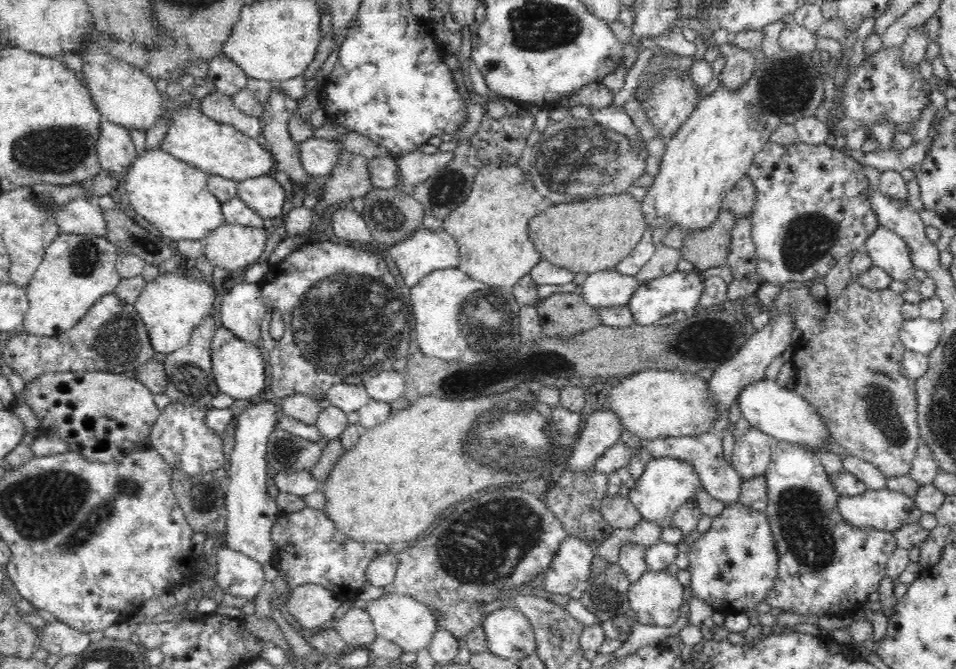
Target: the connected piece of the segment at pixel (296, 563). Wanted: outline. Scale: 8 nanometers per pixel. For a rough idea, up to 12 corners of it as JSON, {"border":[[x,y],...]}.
{"border":[[322,510],[280,513],[277,570],[353,602],[384,542],[342,533]]}

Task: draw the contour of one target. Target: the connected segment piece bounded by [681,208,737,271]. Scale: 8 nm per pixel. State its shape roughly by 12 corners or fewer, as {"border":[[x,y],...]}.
{"border":[[734,213],[685,234],[682,258],[700,271],[726,265]]}

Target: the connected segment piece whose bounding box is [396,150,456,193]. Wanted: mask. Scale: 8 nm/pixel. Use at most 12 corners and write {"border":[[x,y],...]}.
{"border":[[412,151],[396,161],[398,188],[411,192],[454,162],[456,153]]}

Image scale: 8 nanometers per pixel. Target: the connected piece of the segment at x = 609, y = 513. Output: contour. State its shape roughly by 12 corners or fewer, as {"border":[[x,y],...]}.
{"border":[[607,496],[601,512],[614,529],[634,529],[645,520],[632,501]]}

